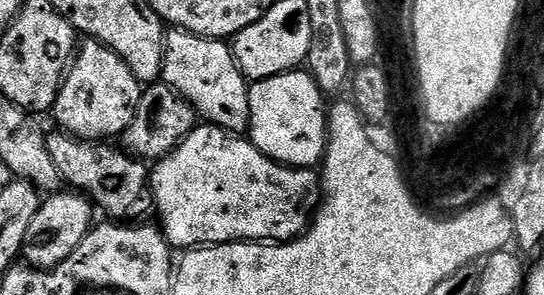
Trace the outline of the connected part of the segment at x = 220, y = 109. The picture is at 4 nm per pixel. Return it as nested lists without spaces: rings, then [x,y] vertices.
[[[172,28],[164,40],[162,82],[193,107],[205,123],[220,126],[231,134],[247,135],[250,124],[250,85],[238,68],[232,47],[219,38],[203,38],[188,30]]]

